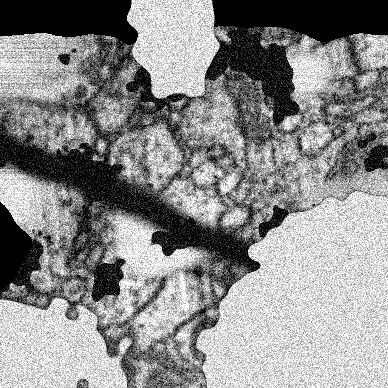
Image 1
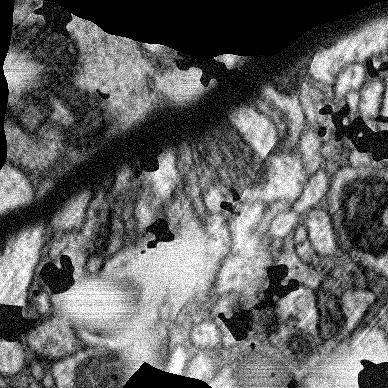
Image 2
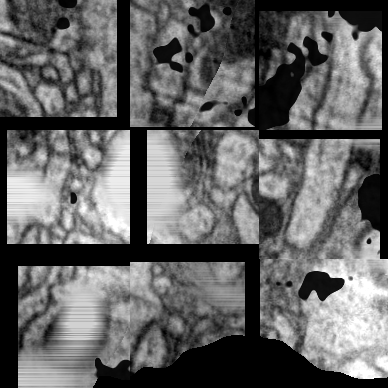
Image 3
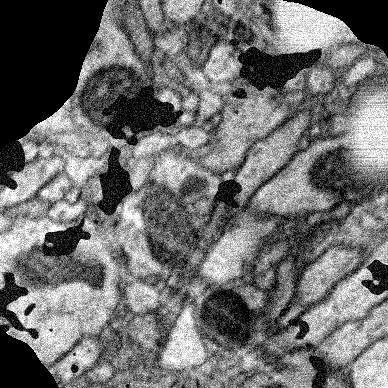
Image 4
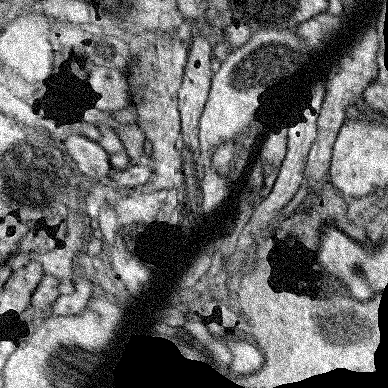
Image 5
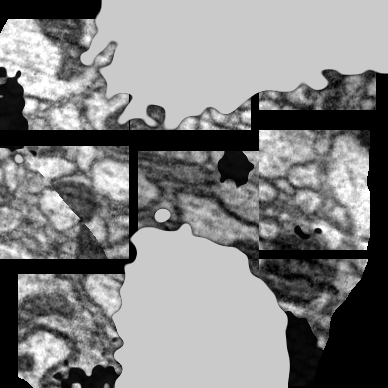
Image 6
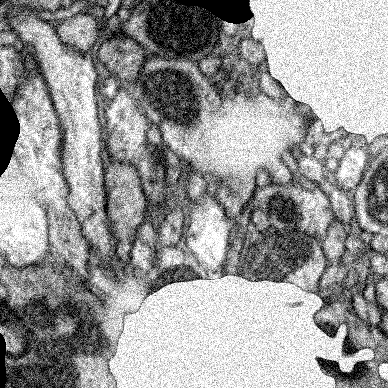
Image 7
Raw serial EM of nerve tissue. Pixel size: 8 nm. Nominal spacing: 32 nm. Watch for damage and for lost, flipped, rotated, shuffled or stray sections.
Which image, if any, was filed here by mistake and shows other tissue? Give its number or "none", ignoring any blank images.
1

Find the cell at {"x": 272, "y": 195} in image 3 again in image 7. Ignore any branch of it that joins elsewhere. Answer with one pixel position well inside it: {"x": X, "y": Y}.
{"x": 171, "y": 258}

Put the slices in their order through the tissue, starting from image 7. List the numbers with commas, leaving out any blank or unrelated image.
7, 2, 4, 5, 6, 3

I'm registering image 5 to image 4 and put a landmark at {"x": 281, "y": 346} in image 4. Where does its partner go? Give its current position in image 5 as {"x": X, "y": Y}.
{"x": 270, "y": 209}

